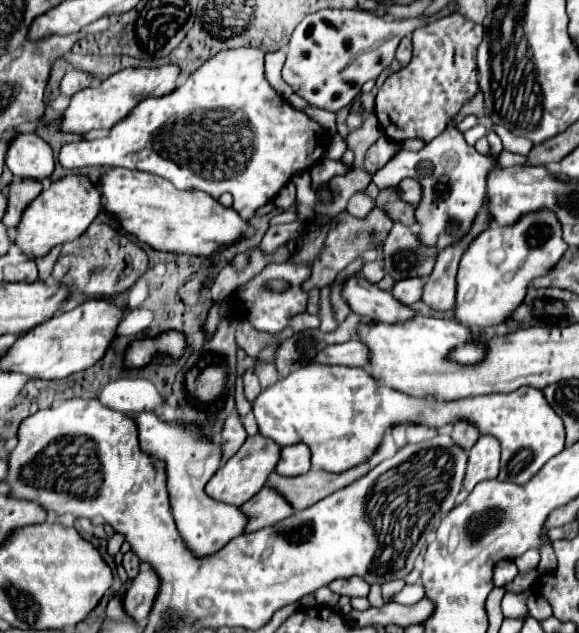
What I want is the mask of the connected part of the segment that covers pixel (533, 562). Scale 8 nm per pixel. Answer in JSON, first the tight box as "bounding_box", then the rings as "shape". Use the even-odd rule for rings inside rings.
{"bounding_box":[515,551,539,575],"shape":[[[527,551],[525,555],[521,555],[515,565],[519,567],[519,573],[525,575],[525,573],[531,573],[531,571],[537,571],[539,567],[539,553],[537,551]]]}

